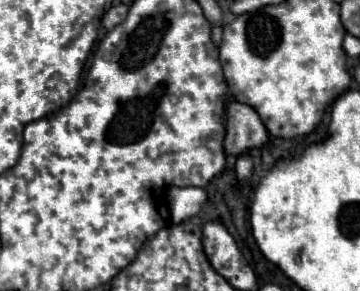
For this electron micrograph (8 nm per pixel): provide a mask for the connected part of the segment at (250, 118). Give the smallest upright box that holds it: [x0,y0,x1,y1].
[224,101,268,155]

